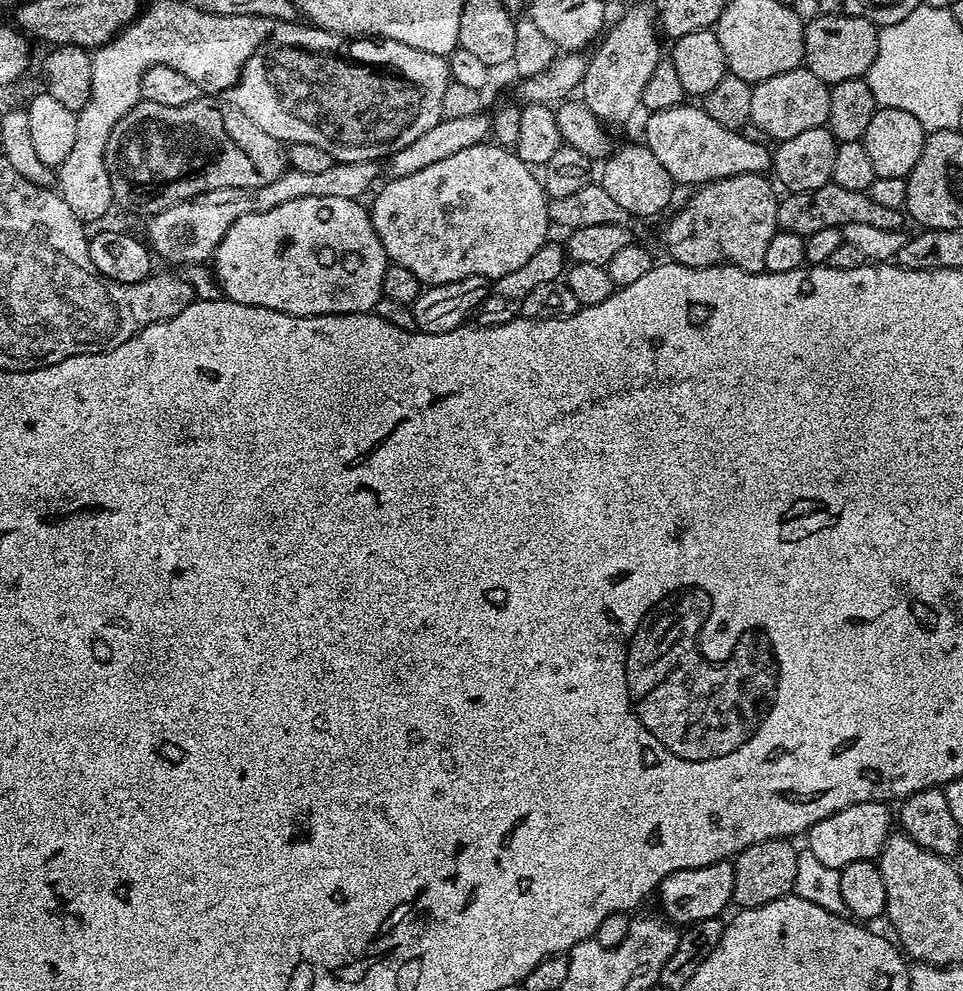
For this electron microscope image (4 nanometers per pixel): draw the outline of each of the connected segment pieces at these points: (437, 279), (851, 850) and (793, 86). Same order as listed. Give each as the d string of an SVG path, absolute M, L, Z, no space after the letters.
M495 142L475 144L466 150L458 150L458 154L450 154L450 158L442 158L442 162L434 162L434 166L426 166L426 170L418 170L418 174L406 174L397 180L389 179L388 185L377 194L376 201L370 204L372 225L386 250L389 261L398 266L406 266L410 274L420 279L421 285L449 284L471 276L481 276L491 282L502 278L502 274L511 274L512 271L519 270L525 262L530 262L530 258L534 258L534 254L538 254L540 247L549 239L549 197L545 196L544 185L538 179L537 173L535 176L532 172L535 171L529 165L522 163L511 147L501 147Z
M878 800L858 802L854 806L846 806L846 810L838 810L838 814L830 814L830 818L822 818L822 822L806 833L807 852L831 868L845 868L850 862L875 861L894 828L894 812L888 808L891 807L887 803Z
M803 66L786 74L774 74L774 78L766 78L753 87L750 123L772 142L794 138L794 134L802 134L802 130L825 127L830 114L828 89L829 85L822 83L811 70Z

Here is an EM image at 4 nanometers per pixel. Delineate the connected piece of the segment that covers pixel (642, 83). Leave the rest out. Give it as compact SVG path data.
M632 8L611 28L612 25L599 41L596 53L587 59L586 74L578 89L579 99L594 113L597 121L605 125L624 124L635 114L636 108L638 112L642 90L646 90L646 81L662 58L662 36L654 23L653 9L651 12L648 8Z

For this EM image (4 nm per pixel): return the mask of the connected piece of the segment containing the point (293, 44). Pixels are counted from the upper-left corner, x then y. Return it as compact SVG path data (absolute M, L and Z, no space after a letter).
M281 20L272 28L272 44L256 54L252 68L244 72L244 84L240 84L233 105L238 106L250 122L258 122L275 140L322 146L333 161L342 164L380 162L422 138L430 126L440 124L444 116L442 97L450 83L448 63L445 57L414 50L414 46L406 46L406 42L345 38L308 22Z

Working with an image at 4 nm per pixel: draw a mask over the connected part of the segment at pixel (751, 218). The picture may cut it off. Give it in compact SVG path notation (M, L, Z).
M738 174L697 187L684 208L673 214L664 232L664 244L672 255L669 257L677 264L695 268L729 264L747 272L765 271L766 249L778 231L778 195L768 178L764 174Z

